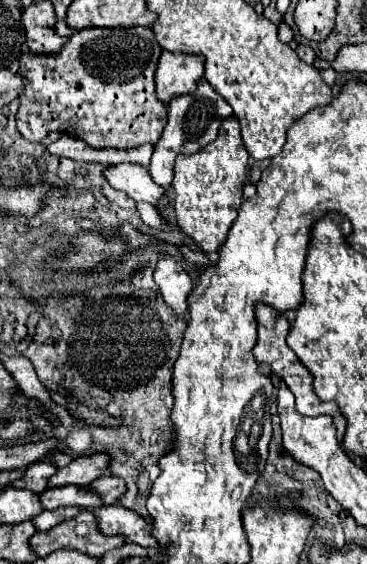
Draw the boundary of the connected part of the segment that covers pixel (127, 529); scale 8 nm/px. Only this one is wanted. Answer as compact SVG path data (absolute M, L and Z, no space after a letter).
M111 504L111 506L99 506L99 508L87 508L95 514L97 526L105 536L125 536L127 542L135 542L143 548L159 548L157 540L151 536L151 526L133 510Z

